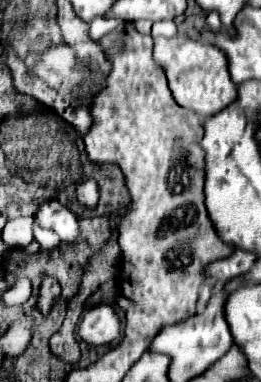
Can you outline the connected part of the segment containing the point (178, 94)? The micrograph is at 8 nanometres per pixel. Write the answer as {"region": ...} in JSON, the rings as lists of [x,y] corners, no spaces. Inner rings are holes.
{"region":[[[153,38],[153,58],[163,66],[173,98],[179,106],[189,108],[207,120],[213,114],[221,112],[229,102],[237,100],[237,86],[229,78],[227,56],[213,44],[195,42],[191,38]]]}

